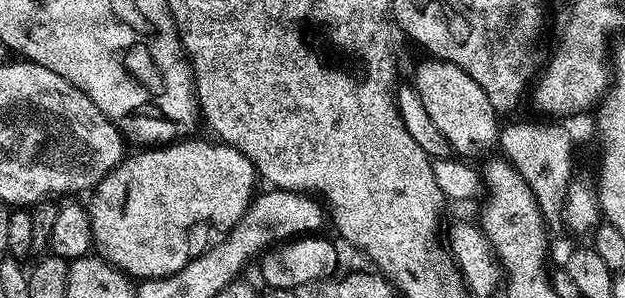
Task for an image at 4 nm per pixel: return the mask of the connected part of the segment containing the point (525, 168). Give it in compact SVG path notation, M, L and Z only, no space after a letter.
M530 121L503 124L498 134L497 148L501 156L521 175L540 207L540 215L547 230L562 229L562 204L566 201L566 188L574 173L574 141L562 125L536 125Z

